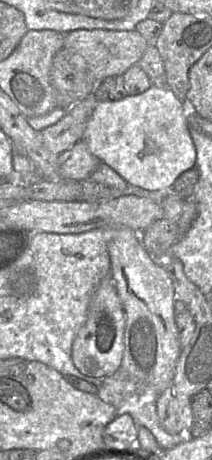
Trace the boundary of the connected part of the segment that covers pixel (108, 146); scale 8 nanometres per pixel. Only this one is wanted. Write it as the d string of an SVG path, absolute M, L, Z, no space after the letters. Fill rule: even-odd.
M151 86L139 95L117 101L100 101L87 122L83 138L101 163L113 168L129 185L155 191L172 188L177 177L195 167L196 149L189 130L189 109L168 87Z

